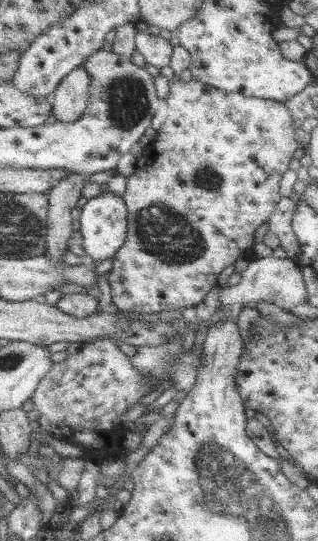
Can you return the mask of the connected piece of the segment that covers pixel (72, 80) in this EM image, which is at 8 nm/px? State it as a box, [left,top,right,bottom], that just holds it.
[52,63,91,123]

